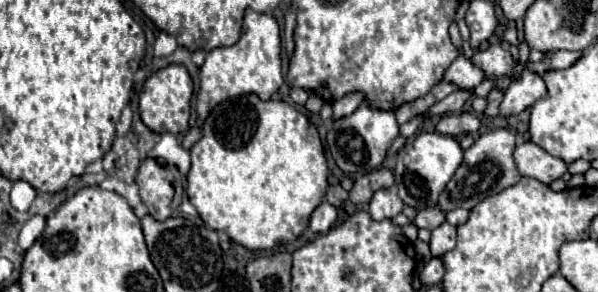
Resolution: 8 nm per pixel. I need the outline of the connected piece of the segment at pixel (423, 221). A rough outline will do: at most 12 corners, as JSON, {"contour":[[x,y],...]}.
{"contour":[[438,207],[418,211],[412,225],[430,231],[444,223]]}

